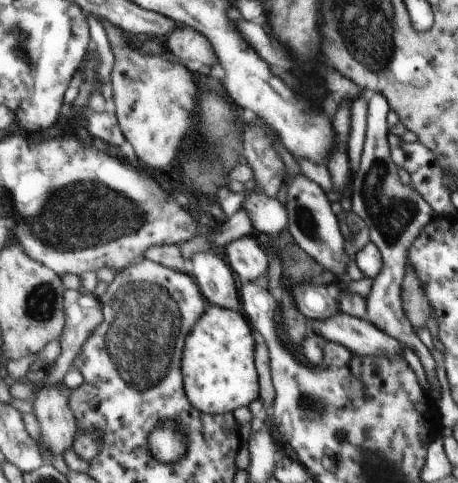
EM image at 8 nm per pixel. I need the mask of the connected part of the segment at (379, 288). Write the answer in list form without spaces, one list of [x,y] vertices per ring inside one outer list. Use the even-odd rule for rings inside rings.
[[[381,93],[368,94],[363,148],[358,173],[354,174],[354,181],[352,181],[352,197],[350,197],[352,213],[356,213],[366,223],[369,241],[378,248],[382,260],[381,270],[376,277],[373,277],[370,291],[365,297],[368,315],[364,319],[383,334],[410,347],[420,360],[428,385],[431,383],[434,387],[439,388],[432,354],[414,333],[401,306],[401,281],[407,264],[408,250],[423,227],[435,215],[417,191],[414,191],[410,185],[403,185],[398,179],[396,173],[399,169],[392,161],[387,142],[389,129],[386,124],[386,115],[390,110],[386,98]]]

